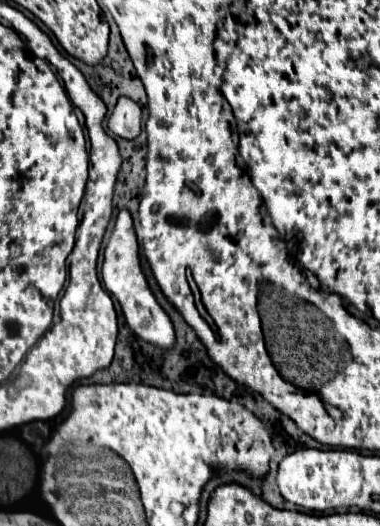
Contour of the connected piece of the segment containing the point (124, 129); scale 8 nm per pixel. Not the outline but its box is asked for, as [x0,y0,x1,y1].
[108,97,142,139]

